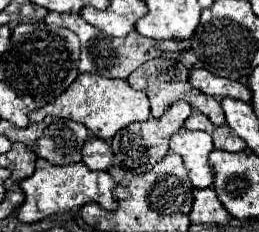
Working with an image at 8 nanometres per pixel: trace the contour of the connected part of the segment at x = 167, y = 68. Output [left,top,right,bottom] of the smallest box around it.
[128,58,224,126]

